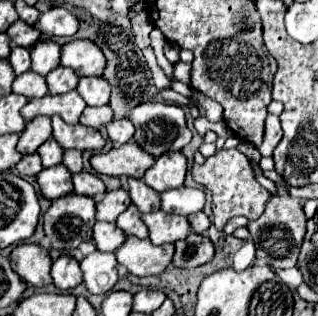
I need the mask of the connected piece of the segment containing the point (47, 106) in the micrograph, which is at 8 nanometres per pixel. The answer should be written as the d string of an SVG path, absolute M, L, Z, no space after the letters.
M64 93L64 95L46 95L40 99L32 99L22 107L22 117L24 121L32 121L38 115L46 115L46 117L62 117L68 125L76 125L82 111L84 111L86 103L84 99L76 93Z

